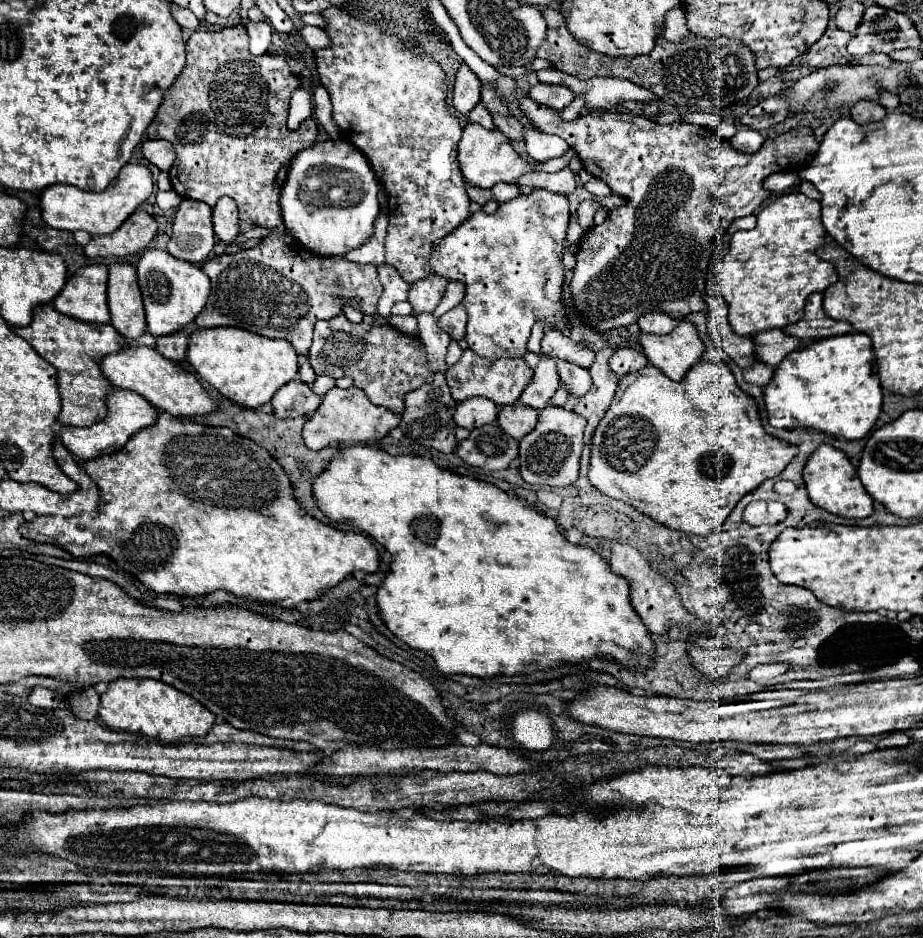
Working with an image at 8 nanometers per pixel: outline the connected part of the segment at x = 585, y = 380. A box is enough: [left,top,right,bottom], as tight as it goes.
[557,361,591,397]

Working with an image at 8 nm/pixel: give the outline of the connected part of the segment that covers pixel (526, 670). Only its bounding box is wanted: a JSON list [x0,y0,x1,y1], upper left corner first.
[313,445,653,677]

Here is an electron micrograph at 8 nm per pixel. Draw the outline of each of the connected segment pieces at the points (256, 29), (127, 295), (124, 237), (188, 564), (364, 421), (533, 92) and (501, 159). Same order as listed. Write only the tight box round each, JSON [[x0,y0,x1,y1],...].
[[247,21,271,55],[107,263,145,339],[85,209,157,257],[19,413,379,609],[303,389,399,451],[529,83,573,109],[459,123,575,189]]

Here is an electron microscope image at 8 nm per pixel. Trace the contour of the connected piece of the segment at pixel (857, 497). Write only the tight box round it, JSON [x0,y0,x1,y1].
[803,445,873,519]

